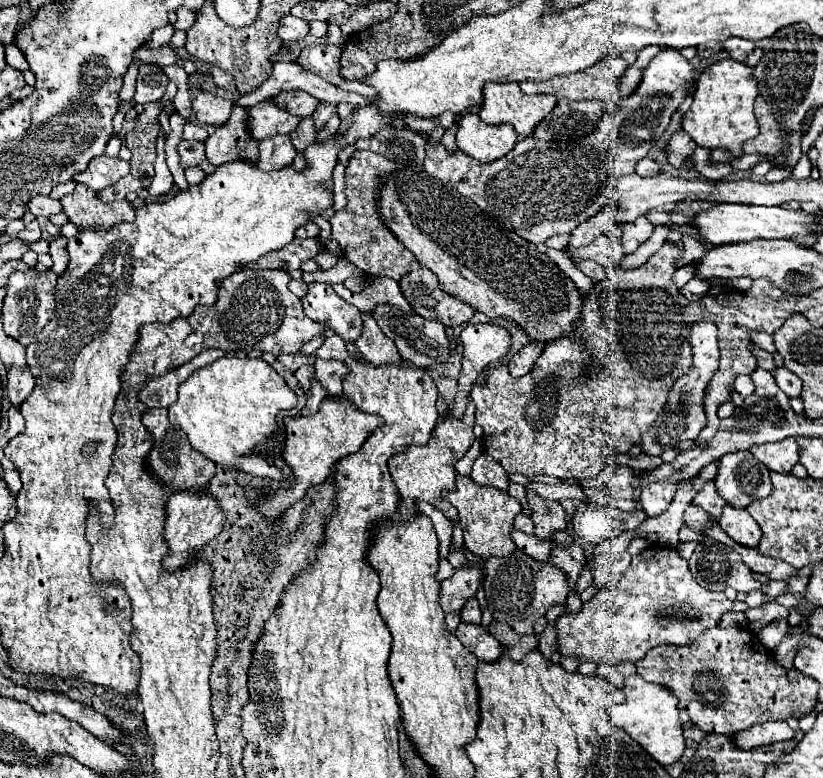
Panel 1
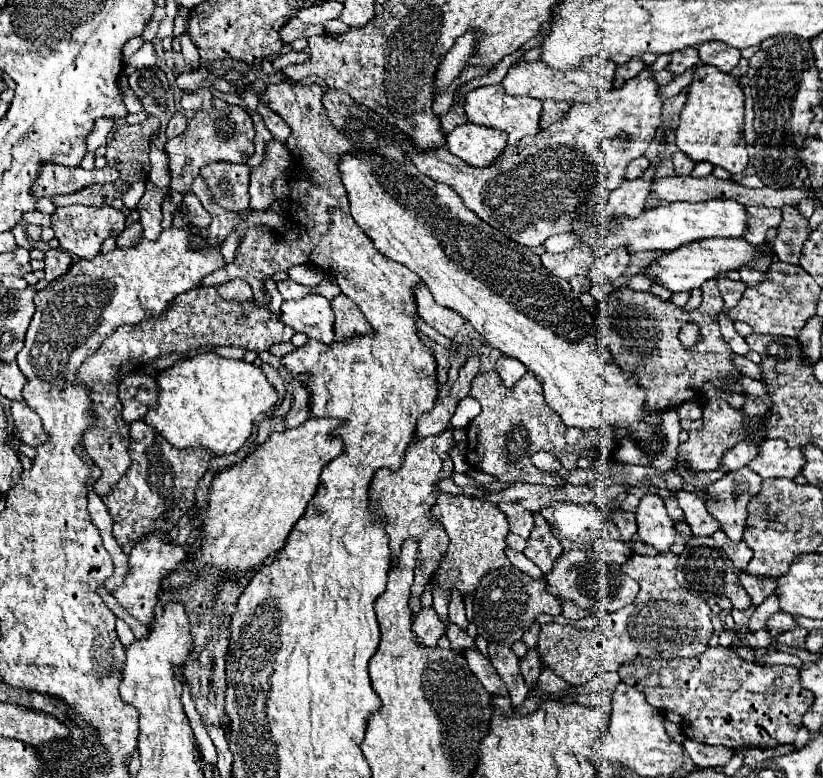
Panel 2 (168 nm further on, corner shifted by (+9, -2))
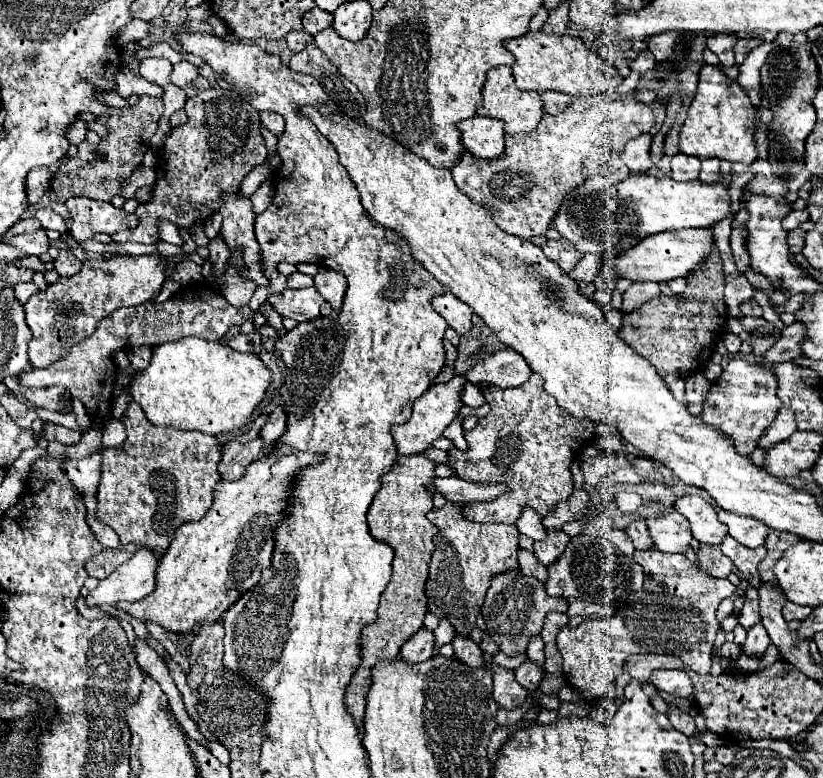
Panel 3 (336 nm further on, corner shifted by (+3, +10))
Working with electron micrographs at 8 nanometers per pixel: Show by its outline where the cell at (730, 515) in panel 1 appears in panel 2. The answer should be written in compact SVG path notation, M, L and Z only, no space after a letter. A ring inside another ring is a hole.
M718 528L718 530L712 534L712 538L714 538L714 542L718 544L718 548L722 548L722 550L730 556L730 560L734 562L734 568L736 568L736 570L744 570L746 564L752 560L752 550L750 550L750 546L748 546L744 540L732 542L732 540L726 536L726 532L722 532L722 528Z

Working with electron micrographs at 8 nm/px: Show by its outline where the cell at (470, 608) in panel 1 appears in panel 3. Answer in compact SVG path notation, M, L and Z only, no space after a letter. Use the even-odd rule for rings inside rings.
M458 636L452 640L452 646L454 646L454 654L456 654L456 660L460 660L462 664L470 666L470 668L484 668L486 662L484 662L484 656L482 656L482 650L478 648L478 644L472 640L472 638L464 638L460 640Z

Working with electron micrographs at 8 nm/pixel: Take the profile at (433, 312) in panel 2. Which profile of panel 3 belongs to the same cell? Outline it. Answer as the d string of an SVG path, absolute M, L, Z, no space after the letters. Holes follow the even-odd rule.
M446 292L442 296L436 296L432 300L432 306L440 316L444 316L448 320L450 328L454 328L460 336L472 328L472 322L470 322L472 308L468 304L464 304L462 300L458 300L454 294Z

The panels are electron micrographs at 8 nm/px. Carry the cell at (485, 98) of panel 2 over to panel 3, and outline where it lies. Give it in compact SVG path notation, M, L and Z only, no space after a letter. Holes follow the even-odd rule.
M498 66L488 72L488 80L482 90L482 106L476 114L498 118L504 122L506 134L518 134L518 132L532 132L532 128L536 128L536 124L540 122L540 116L544 112L540 108L540 94L518 90L514 84L514 76L512 76L510 66Z

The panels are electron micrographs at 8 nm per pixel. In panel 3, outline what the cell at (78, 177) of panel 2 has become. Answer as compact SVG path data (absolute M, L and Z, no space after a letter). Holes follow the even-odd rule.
M46 166L44 168L34 168L26 176L26 198L28 198L30 206L34 206L42 198L42 192L52 178L54 178L54 170L50 170Z

